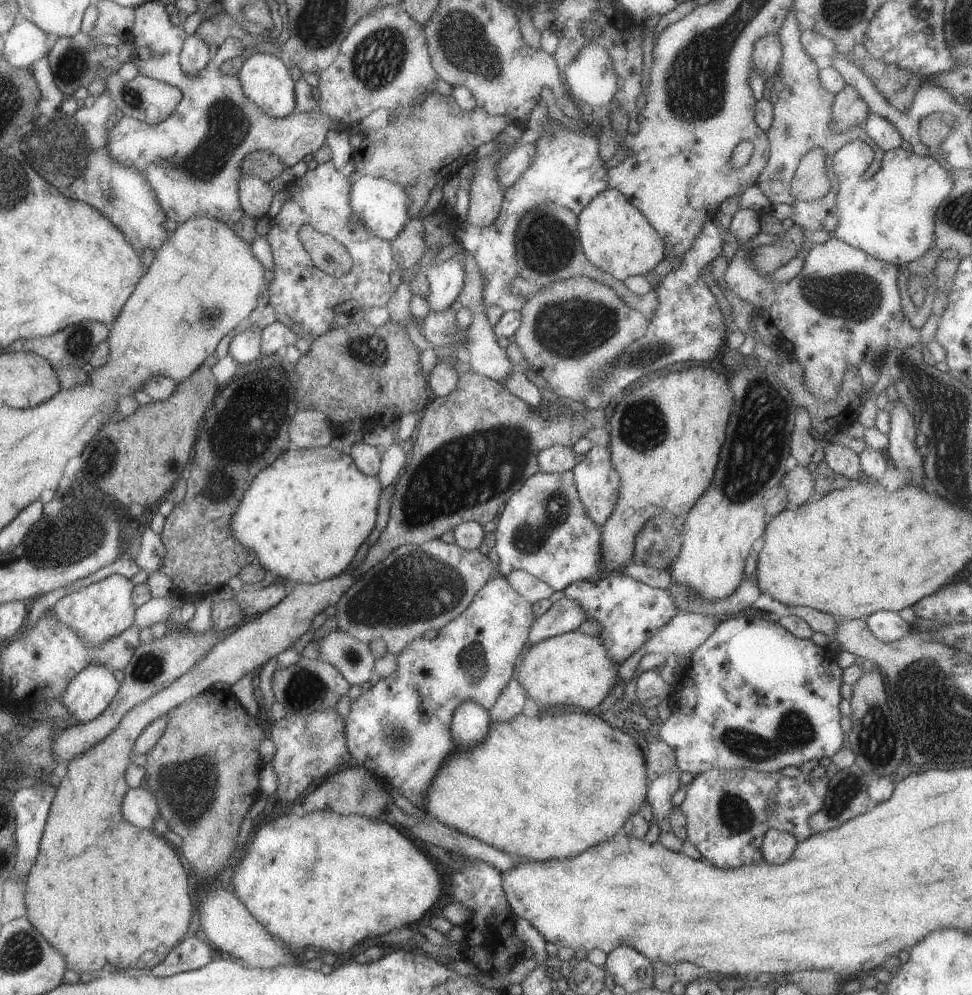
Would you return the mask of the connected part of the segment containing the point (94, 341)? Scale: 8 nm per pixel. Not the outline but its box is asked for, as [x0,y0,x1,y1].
[6,321,108,370]

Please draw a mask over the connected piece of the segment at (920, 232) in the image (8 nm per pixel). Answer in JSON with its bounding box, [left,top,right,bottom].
[830,139,952,268]

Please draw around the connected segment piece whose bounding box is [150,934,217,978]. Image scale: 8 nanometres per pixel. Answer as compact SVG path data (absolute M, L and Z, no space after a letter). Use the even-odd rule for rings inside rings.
M199 934L186 935L159 964L150 968L150 974L163 978L197 970L209 964L209 961L216 956L217 953L214 951L213 946L207 943Z

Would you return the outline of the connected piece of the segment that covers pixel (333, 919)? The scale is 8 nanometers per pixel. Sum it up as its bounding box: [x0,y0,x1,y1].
[229,810,441,956]

